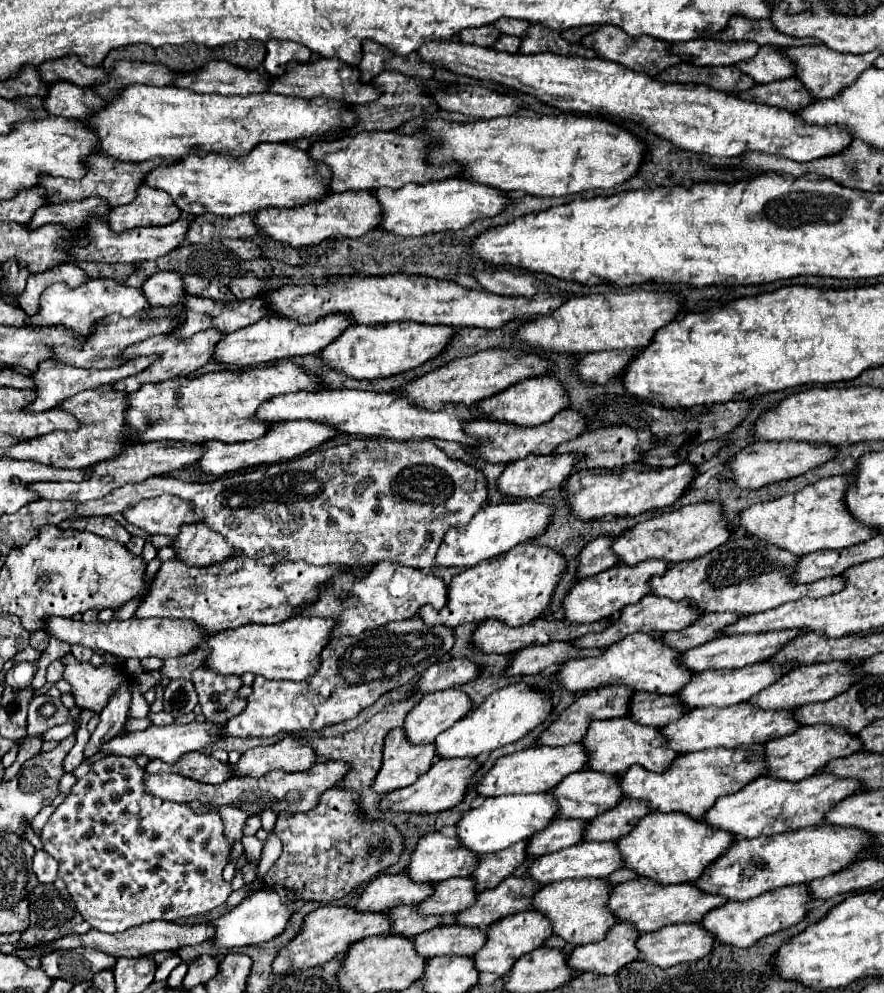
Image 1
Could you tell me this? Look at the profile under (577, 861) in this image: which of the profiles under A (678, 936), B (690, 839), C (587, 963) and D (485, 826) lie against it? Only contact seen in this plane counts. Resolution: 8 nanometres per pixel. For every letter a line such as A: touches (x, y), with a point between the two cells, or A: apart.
A: apart
B: touches (619, 854)
C: apart
D: apart

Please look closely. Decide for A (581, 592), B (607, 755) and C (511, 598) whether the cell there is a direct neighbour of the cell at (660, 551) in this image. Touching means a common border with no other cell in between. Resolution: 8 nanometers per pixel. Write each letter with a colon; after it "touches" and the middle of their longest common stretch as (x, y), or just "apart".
A: touches (642, 561)
B: apart
C: apart

